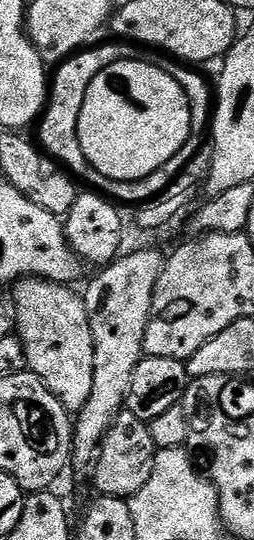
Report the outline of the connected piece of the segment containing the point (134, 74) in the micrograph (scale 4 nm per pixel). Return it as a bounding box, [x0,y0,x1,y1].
[78,58,190,182]

